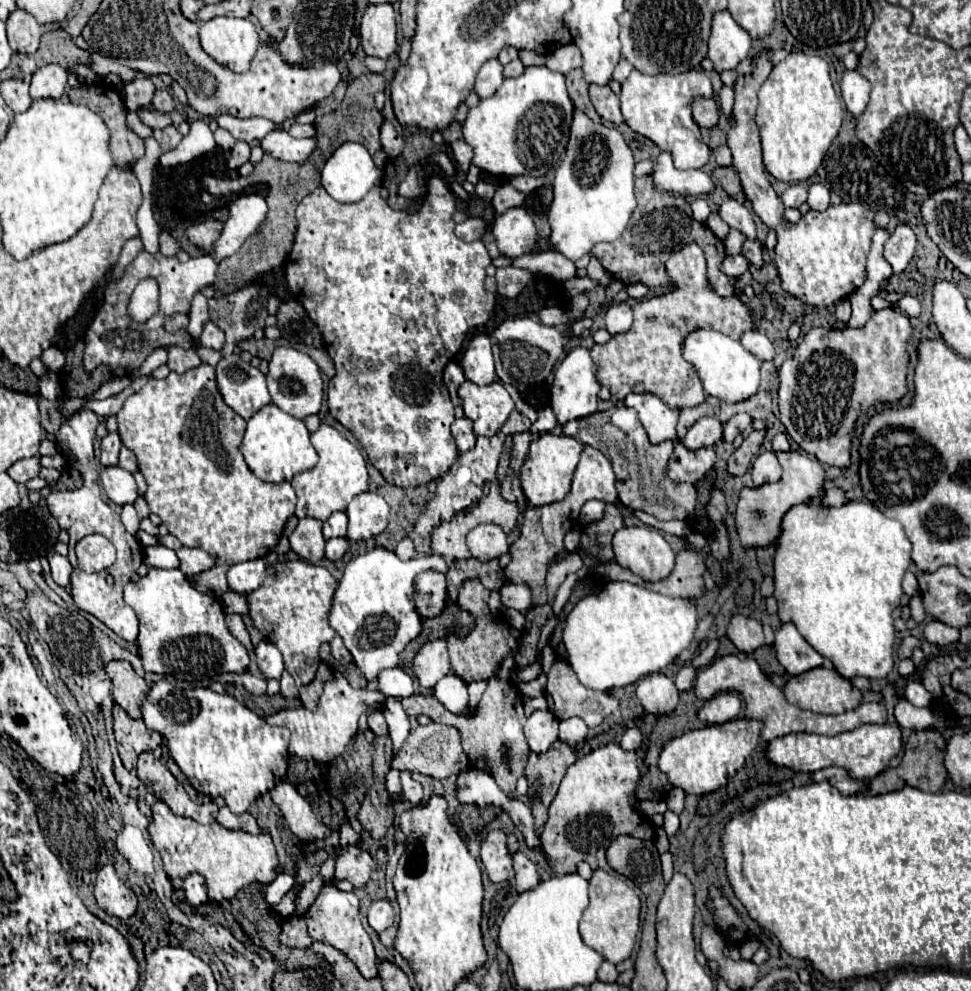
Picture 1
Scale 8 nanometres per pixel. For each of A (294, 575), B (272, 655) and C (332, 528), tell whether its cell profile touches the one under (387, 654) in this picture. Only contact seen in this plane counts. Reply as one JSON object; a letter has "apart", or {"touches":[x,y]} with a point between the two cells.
{"A":{"touches":[330,609]},"B":"apart","C":"apart"}

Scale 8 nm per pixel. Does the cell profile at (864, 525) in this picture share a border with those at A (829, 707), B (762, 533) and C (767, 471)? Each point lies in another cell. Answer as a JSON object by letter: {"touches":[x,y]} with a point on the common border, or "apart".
{"A":{"touches":[840,675]},"B":{"touches":[783,518]},"C":"apart"}

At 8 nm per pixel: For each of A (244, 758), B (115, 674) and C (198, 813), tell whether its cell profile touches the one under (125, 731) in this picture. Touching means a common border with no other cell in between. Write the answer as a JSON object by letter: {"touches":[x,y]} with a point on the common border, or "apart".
{"A":{"touches":[151,729]},"B":{"touches":[127,712]},"C":{"touches":[140,755]}}

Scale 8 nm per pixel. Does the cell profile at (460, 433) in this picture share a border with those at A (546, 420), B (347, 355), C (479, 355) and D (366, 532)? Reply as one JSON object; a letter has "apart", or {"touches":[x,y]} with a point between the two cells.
{"A":"apart","B":{"touches":[453,436]},"C":"apart","D":"apart"}

